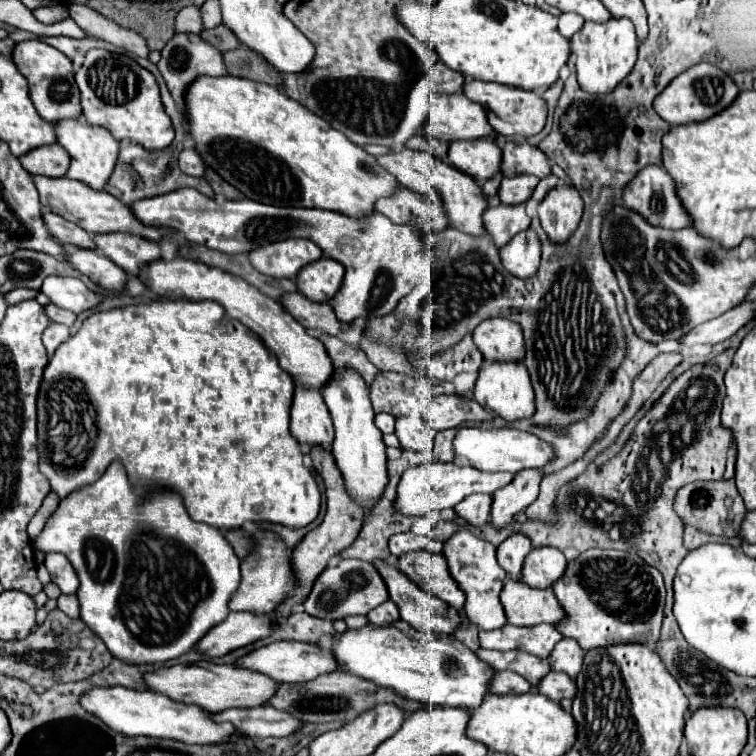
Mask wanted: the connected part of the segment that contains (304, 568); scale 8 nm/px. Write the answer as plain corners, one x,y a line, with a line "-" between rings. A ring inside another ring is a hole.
314,447
310,451
310,457
312,457
312,463
314,463
314,469
318,471
318,475
324,479
324,487
326,487
326,503
328,503
328,509
326,509
326,515
324,515
324,521
312,529
310,533
306,533
306,537
302,539
300,545
296,545
296,549
292,551
292,567
294,567
294,575
298,575
298,591
294,591
294,595
290,595
290,599
286,599
286,603
282,603
280,609
274,611
274,615
278,615
278,619
288,619
290,617
290,611
294,605
298,603
304,603
306,595
310,593
316,577
326,569
328,561
338,555
342,549
350,547
354,543
354,539
358,537
360,529
362,529
362,523
364,523
364,513
362,509
352,501
352,497
346,493
344,489
344,479
334,463
334,457
326,451
322,451
320,447

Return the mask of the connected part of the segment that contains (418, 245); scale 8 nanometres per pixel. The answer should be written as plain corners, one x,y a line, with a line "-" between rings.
178,189
174,193
136,201
132,203
132,211
144,225
172,227
184,233
188,241
224,253
248,253
254,247
288,237
312,239
326,257
336,259
346,269
344,281
330,301
338,321
342,323
350,323
360,317
384,317
394,311
398,301
412,291
418,277
428,271
432,259
424,239
414,227
394,225
382,213
374,213
368,215
368,219
356,221
334,211
274,207
252,199
216,203
194,189

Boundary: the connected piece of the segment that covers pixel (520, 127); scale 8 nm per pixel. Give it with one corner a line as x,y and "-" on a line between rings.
466,81
464,95
484,107
484,111
488,115
488,123
502,137
512,137
512,135
532,137
532,135
540,133
544,129
544,125
546,125
548,105
534,91
524,91
524,89
506,87
506,85
488,83
488,81

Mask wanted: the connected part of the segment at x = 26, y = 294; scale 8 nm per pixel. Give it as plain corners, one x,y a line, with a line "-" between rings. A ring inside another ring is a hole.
14,289
10,293
6,293
6,299
8,299
8,305
16,305
24,299
32,299
38,295
38,289

